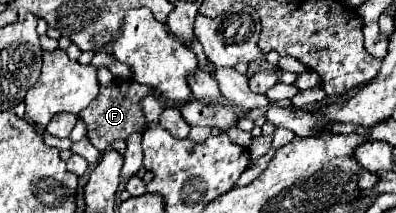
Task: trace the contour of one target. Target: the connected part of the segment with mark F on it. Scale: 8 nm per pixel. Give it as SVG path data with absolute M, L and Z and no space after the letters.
M116 79L112 81L110 87L100 87L98 97L90 103L90 107L86 107L80 117L84 119L84 123L88 125L88 139L92 141L94 147L98 147L98 151L108 151L110 143L116 139L126 141L126 137L134 131L142 131L146 125L144 121L144 113L140 109L140 99L150 95L154 91L150 91L150 87L142 87L140 83L134 83L132 79Z

